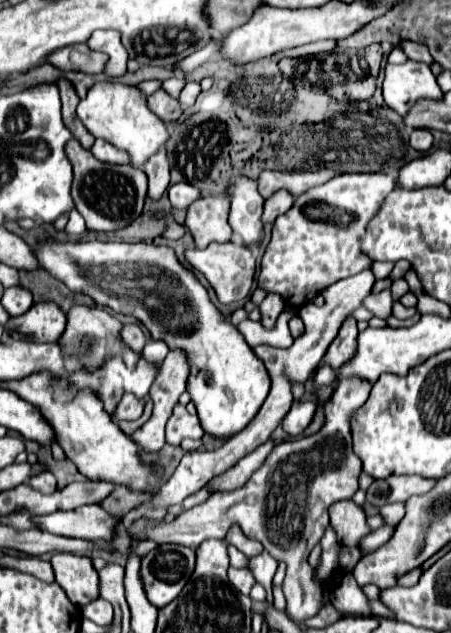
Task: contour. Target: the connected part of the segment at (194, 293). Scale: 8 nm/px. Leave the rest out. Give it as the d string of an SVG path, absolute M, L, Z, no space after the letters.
M43 242L37 256L41 268L65 282L69 290L89 294L113 312L139 318L155 340L187 350L191 360L187 390L207 434L229 440L255 418L269 394L271 376L243 334L213 306L193 272L179 264L173 248L145 242Z

